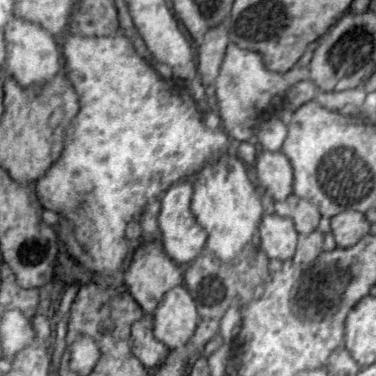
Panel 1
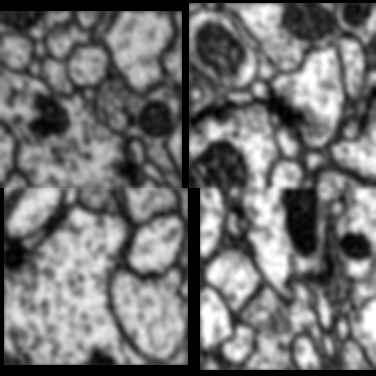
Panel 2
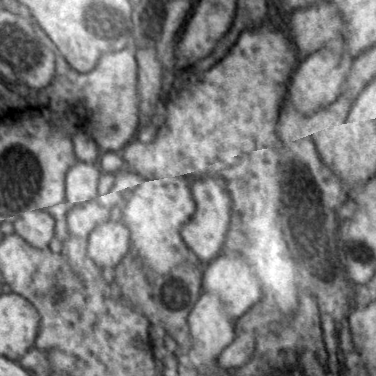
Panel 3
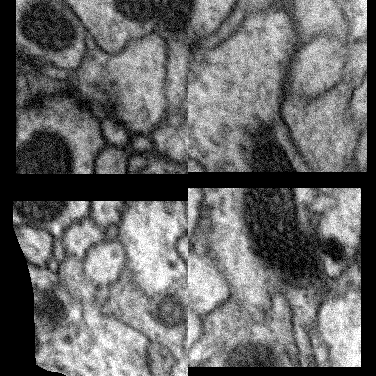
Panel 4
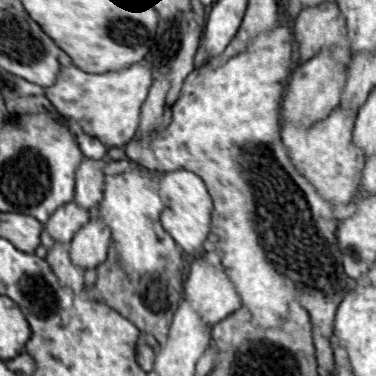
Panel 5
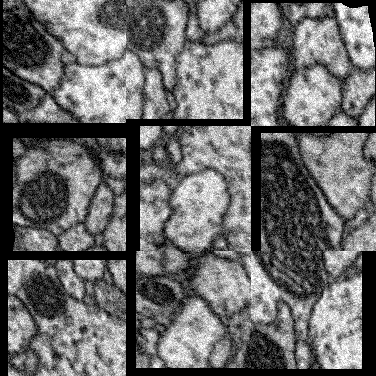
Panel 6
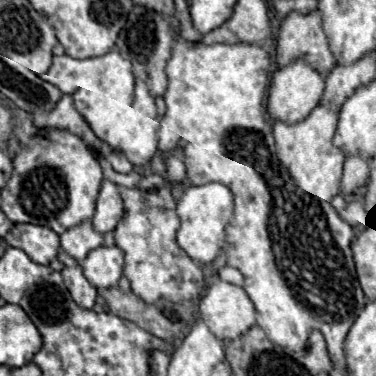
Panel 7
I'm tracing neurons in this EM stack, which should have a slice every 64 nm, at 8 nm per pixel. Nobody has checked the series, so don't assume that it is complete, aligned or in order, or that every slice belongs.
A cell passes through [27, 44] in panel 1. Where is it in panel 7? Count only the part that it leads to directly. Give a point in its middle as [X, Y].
[295, 91]

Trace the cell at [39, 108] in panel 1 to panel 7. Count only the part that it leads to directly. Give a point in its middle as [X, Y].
[305, 150]

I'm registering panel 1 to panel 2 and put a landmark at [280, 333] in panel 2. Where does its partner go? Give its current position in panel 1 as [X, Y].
[108, 338]

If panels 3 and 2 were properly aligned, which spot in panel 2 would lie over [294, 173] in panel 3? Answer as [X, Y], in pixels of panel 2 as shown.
[95, 353]

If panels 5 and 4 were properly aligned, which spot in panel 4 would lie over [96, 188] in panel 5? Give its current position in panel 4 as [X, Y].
[114, 209]

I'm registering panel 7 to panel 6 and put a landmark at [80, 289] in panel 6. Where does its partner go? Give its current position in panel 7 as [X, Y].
[91, 295]

